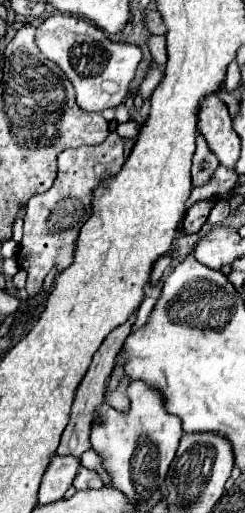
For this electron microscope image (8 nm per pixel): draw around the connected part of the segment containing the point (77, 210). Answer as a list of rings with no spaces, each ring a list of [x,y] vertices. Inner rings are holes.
[[[113,131],[99,145],[63,151],[57,157],[57,161],[59,161],[59,171],[53,187],[29,199],[27,215],[25,215],[27,223],[23,225],[23,239],[17,249],[17,263],[27,273],[25,289],[29,295],[35,295],[41,289],[43,279],[53,269],[55,271],[65,269],[65,265],[69,265],[69,261],[73,259],[73,241],[77,239],[81,225],[89,219],[91,213],[93,187],[97,185],[97,181],[101,181],[101,177],[107,171],[117,169],[117,165],[125,161],[123,139]]]

